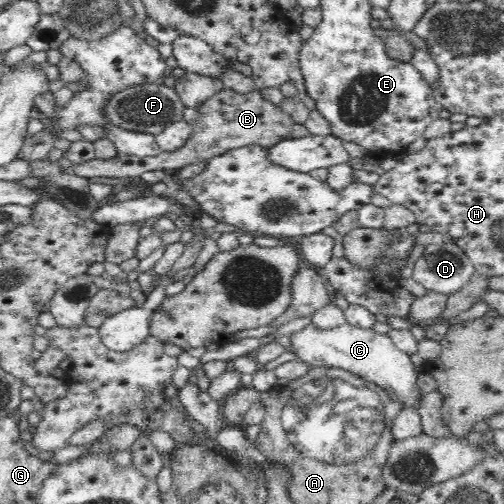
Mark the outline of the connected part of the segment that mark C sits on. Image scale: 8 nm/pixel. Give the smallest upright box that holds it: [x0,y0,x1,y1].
[291,324,422,407]

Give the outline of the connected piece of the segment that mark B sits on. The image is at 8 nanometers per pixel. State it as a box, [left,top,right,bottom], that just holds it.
[71,88,293,182]

